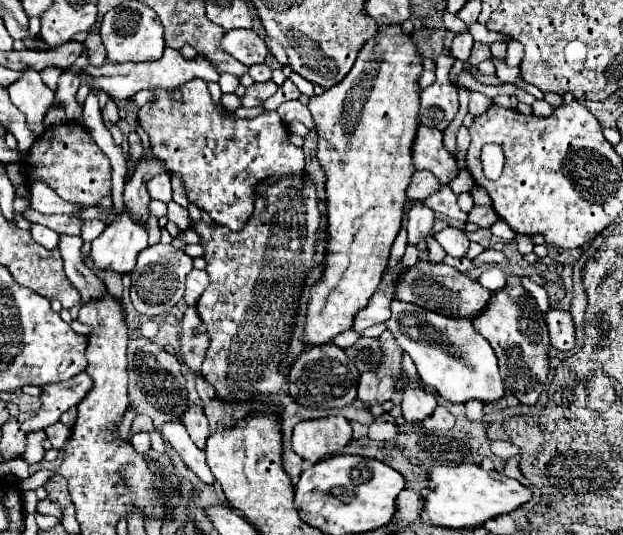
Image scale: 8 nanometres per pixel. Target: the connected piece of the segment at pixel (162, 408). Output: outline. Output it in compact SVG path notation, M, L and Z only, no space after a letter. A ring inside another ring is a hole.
M147 343L137 353L129 355L129 407L137 413L147 413L157 429L167 421L179 421L187 409L187 389L185 377L181 375L181 363L157 343Z

